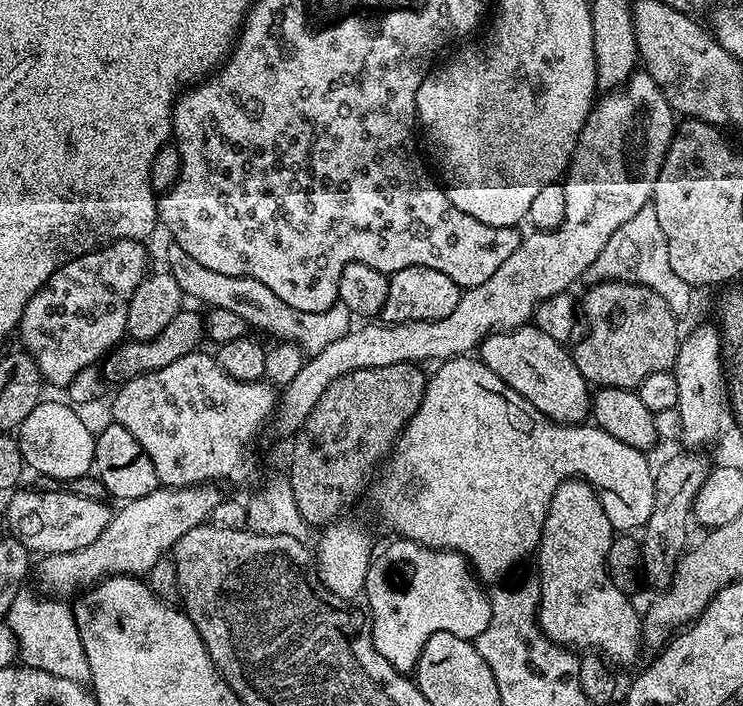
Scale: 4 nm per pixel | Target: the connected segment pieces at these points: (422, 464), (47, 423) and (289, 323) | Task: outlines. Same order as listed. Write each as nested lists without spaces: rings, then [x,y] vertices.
[[[465,354],[454,356],[435,365],[436,373],[427,377],[424,386],[424,397],[418,406],[418,410],[408,419],[408,425],[404,427],[400,437],[392,445],[392,451],[388,453],[388,459],[379,469],[380,481],[376,484],[376,496],[380,499],[380,516],[396,531],[397,537],[405,540],[418,540],[425,548],[438,548],[446,552],[457,552],[467,558],[469,565],[477,577],[485,585],[500,580],[515,564],[520,564],[524,559],[531,557],[539,549],[542,526],[546,522],[546,514],[550,510],[550,502],[554,490],[563,480],[579,478],[588,481],[596,489],[598,498],[606,510],[606,518],[610,518],[613,529],[616,530],[640,530],[650,518],[650,510],[654,510],[654,475],[653,465],[648,465],[648,456],[639,452],[634,446],[626,446],[626,442],[618,442],[618,438],[606,434],[606,430],[597,428],[595,423],[583,424],[559,424],[546,414],[539,412],[522,394],[510,390],[490,366],[486,366],[475,355]]]
[[[41,399],[40,404],[26,414],[18,429],[20,453],[31,471],[33,468],[56,480],[76,480],[93,471],[96,437],[93,429],[88,429],[87,422],[79,416],[80,412],[71,403],[61,400]]]
[[[169,243],[168,264],[166,271],[178,282],[178,286],[184,291],[185,297],[201,300],[208,308],[221,308],[231,310],[238,314],[238,318],[245,320],[253,329],[261,328],[264,332],[276,336],[277,341],[291,342],[300,345],[305,353],[315,354],[326,350],[330,342],[338,342],[347,332],[354,327],[352,311],[342,303],[331,304],[321,312],[307,312],[306,310],[294,310],[294,306],[286,306],[270,286],[258,282],[254,278],[245,276],[227,276],[218,274],[214,270],[206,270],[206,266],[198,266],[186,250],[182,250],[176,243]]]

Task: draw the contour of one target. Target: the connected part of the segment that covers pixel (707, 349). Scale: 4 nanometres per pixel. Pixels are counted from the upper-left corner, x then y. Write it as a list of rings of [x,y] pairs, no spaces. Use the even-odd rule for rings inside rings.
[[[715,323],[700,324],[692,333],[680,341],[676,355],[676,381],[678,382],[678,402],[682,418],[680,440],[689,449],[703,449],[703,444],[711,445],[719,434],[719,423],[726,413],[726,360],[720,357],[722,337]]]

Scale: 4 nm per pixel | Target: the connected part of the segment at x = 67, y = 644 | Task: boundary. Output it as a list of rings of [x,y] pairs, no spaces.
[[[31,585],[21,587],[6,617],[8,628],[16,638],[19,659],[29,668],[44,670],[58,678],[87,683],[91,679],[89,662],[82,647],[81,635],[78,634],[73,607],[60,598],[38,597],[44,599],[41,601],[34,594],[36,592],[34,588],[31,589]]]

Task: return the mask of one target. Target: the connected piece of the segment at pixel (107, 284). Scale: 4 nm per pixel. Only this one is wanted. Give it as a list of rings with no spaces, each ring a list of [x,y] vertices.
[[[115,240],[92,252],[82,254],[63,264],[59,270],[45,282],[26,302],[26,310],[20,319],[18,337],[23,351],[34,358],[40,375],[49,385],[67,386],[79,371],[103,361],[108,353],[125,339],[128,331],[126,314],[130,298],[144,277],[149,275],[148,256],[144,253],[145,245],[139,240]]]

